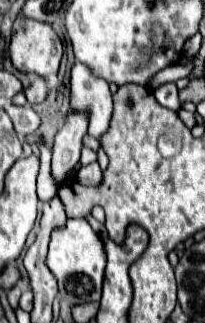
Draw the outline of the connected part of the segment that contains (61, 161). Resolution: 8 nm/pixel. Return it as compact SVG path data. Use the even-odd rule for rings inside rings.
M69 113L65 125L59 129L55 135L55 145L53 145L53 163L51 163L51 173L57 183L67 181L67 173L77 165L79 153L81 153L81 137L87 133L87 119L85 115Z

